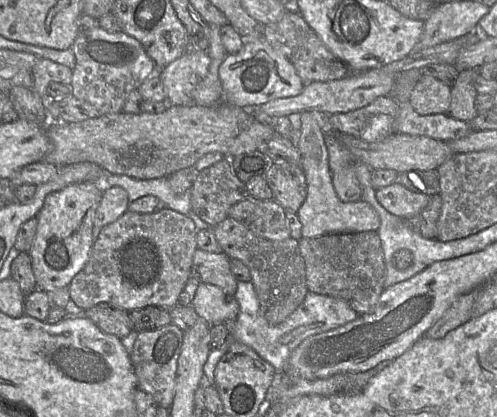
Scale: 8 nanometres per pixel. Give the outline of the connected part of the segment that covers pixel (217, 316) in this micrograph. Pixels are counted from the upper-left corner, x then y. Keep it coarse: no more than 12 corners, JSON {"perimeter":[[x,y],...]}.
{"perimeter":[[199,284],[191,306],[211,326],[236,319],[239,304],[216,285]]}

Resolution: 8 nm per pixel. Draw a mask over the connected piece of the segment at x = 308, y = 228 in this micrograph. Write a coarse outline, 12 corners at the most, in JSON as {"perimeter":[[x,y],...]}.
{"perimeter":[[301,112],[290,140],[307,184],[302,237],[377,231],[366,201],[343,202],[329,169],[322,113]]}

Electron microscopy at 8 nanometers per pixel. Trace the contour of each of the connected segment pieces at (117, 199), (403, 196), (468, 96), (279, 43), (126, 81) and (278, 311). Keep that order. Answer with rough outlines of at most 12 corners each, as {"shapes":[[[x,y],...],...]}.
{"shapes":[[[119,186],[102,193],[93,225],[102,228],[128,210]],[[397,181],[377,189],[376,198],[402,219],[416,216],[429,195]],[[479,69],[459,72],[444,114],[471,122],[478,113],[474,81]],[[299,13],[264,26],[263,37],[304,84],[339,80],[349,67]],[[79,31],[71,94],[122,112],[156,72],[122,31]],[[228,216],[213,233],[248,267],[261,312],[283,322],[308,292],[297,239]]]}

